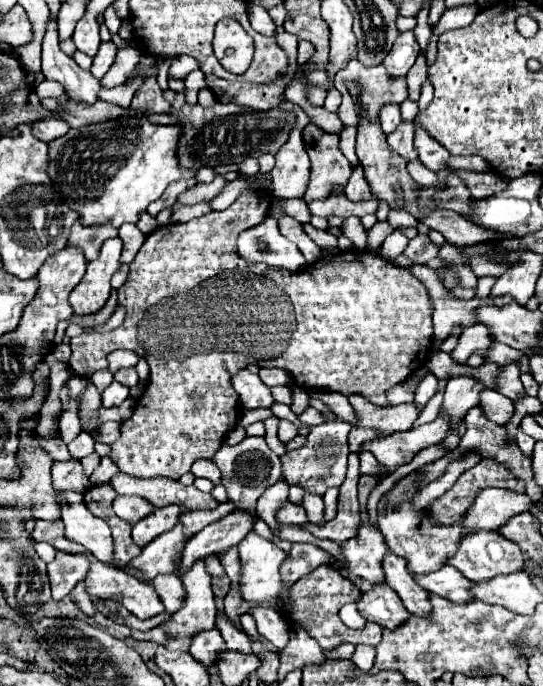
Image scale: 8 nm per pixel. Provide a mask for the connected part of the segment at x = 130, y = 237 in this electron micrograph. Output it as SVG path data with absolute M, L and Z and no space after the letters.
M122 224L118 236L120 236L120 240L124 242L124 250L122 250L120 262L122 262L122 264L130 264L130 262L134 260L136 252L140 250L140 246L144 244L146 234L142 234L134 224Z

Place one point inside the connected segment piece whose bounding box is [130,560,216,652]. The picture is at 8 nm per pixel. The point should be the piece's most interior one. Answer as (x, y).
(198, 614)

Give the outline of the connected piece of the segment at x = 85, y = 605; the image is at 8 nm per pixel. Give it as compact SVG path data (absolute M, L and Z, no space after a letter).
M80 582L80 584L78 584L78 594L70 594L70 596L76 600L78 608L80 608L86 616L94 616L94 614L96 614L96 608L94 608L94 604L90 602L90 598L88 598L88 594L86 594L84 582Z

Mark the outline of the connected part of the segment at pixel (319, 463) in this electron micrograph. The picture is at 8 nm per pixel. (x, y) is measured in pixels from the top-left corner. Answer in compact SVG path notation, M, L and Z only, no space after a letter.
M324 422L320 426L314 426L308 434L308 442L304 448L286 452L282 456L282 478L288 482L288 486L302 486L304 490L324 496L328 488L340 486L344 482L344 472L346 472L346 458L348 458L348 432L350 432L348 422Z

